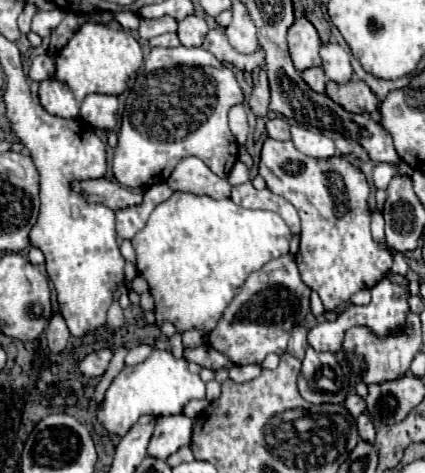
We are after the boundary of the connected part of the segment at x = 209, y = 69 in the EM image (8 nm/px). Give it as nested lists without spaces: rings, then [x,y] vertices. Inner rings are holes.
[[[151,48],[141,68],[143,76],[137,76],[127,100],[119,130],[119,144],[113,158],[113,174],[117,182],[127,188],[147,188],[161,184],[169,178],[177,162],[185,156],[201,158],[211,172],[227,178],[237,156],[239,144],[227,126],[227,112],[231,106],[243,102],[243,92],[235,80],[231,68],[221,64],[205,48]]]

